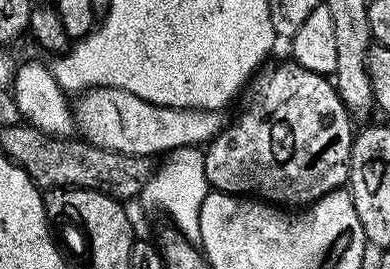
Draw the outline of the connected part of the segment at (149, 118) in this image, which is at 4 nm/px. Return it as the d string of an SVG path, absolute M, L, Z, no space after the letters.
M118 87L88 89L74 101L73 109L76 129L89 144L115 153L150 158L177 148L206 145L225 128L223 114L218 109L164 107Z

